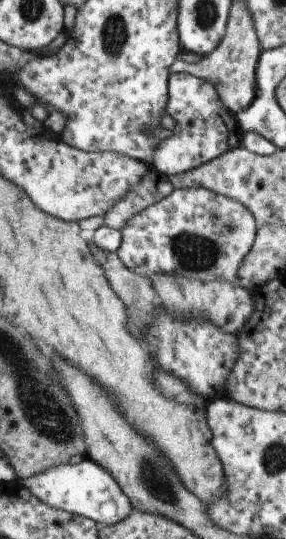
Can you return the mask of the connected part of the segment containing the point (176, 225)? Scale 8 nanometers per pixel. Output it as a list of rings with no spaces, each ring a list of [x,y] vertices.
[[[185,188],[173,190],[171,195],[131,216],[120,229],[122,242],[116,251],[119,259],[136,274],[153,278],[168,275],[173,278],[212,282],[238,283],[238,267],[251,249],[258,229],[253,214],[240,203],[229,197],[220,196],[209,190]]]

